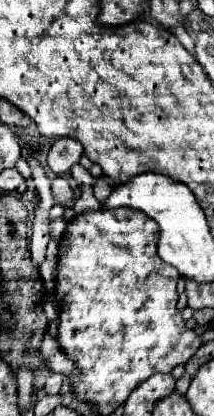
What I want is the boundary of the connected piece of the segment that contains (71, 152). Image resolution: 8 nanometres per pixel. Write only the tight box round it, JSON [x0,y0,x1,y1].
[47,138,83,176]

